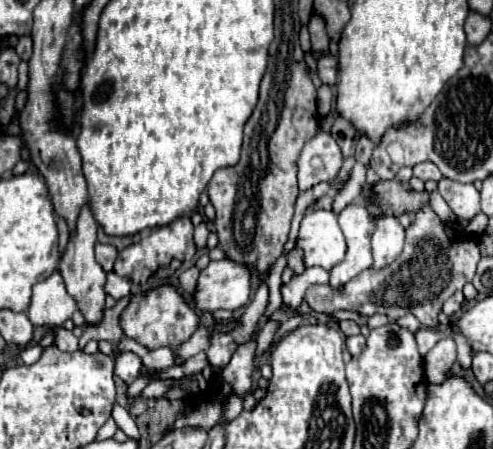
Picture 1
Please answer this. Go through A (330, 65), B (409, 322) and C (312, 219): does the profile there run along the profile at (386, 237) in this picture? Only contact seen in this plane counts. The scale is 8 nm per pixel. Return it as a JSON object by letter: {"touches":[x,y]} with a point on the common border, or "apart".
{"A":"apart","B":"apart","C":"apart"}

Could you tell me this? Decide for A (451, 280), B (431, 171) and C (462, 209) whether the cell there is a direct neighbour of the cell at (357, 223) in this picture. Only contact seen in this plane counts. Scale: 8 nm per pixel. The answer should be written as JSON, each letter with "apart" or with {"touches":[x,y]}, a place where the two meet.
{"A":{"touches":[349,280]},"B":"apart","C":"apart"}

